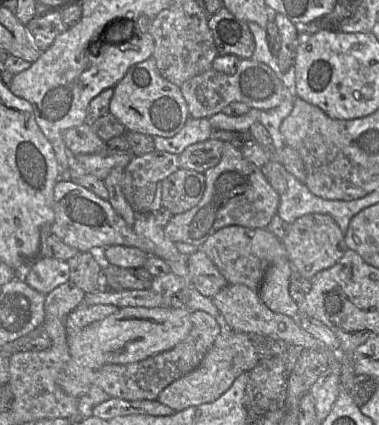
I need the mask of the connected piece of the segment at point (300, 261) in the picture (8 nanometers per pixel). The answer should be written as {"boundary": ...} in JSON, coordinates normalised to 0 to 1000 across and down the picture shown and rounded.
{"boundary":[[[826,501],[757,527],[747,572],[757,591],[757,609],[776,638],[823,659],[842,640],[879,628],[918,588],[910,551],[889,522],[865,504]]]}

